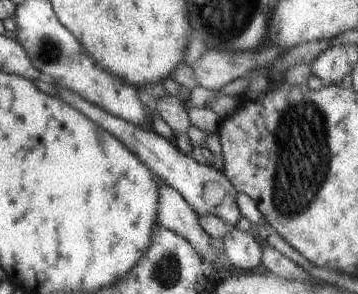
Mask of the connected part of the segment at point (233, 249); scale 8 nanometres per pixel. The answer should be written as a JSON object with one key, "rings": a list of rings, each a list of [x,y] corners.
{"rings":[[[235,227],[220,245],[231,268],[251,270],[261,263],[261,242],[257,242],[249,231]]]}

